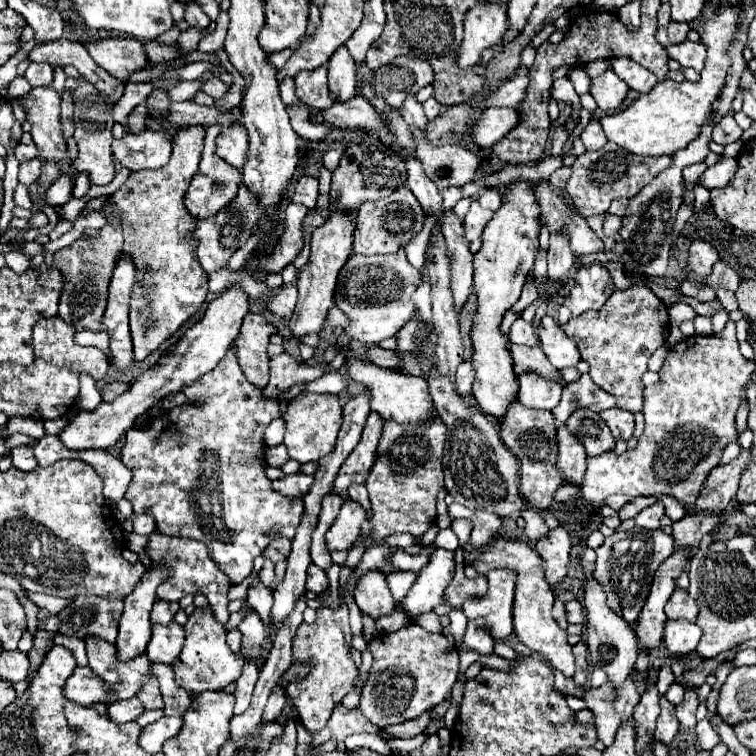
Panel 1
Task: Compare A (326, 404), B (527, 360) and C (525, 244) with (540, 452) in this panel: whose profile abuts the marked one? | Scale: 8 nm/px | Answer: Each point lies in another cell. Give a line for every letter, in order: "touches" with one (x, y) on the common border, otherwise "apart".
A: apart
B: apart
C: touches (507, 410)

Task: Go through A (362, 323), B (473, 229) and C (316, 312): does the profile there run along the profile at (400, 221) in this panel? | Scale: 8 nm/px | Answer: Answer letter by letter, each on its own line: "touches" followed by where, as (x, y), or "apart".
A: touches (378, 254)
B: apart
C: touches (353, 232)

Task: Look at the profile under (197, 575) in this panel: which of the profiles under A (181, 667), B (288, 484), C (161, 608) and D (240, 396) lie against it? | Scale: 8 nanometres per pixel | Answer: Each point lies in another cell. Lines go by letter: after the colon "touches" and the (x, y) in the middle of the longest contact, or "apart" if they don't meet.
A: touches (213, 616)
B: apart
C: touches (167, 600)
D: touches (204, 547)

